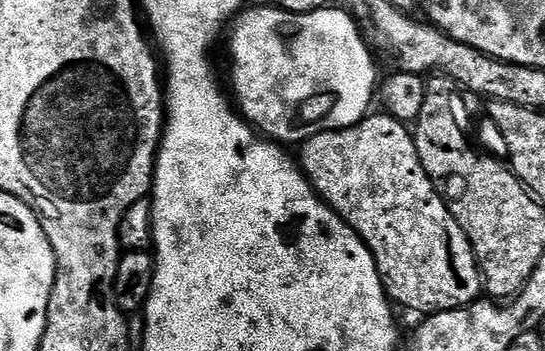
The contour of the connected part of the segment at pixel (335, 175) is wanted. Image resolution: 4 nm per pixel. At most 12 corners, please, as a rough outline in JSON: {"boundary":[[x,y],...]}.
{"boundary":[[386,112],[301,146],[396,307],[480,301],[479,261]]}

